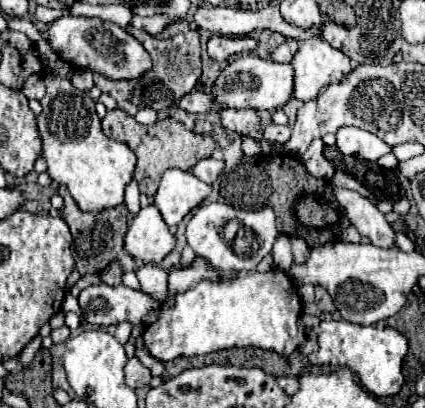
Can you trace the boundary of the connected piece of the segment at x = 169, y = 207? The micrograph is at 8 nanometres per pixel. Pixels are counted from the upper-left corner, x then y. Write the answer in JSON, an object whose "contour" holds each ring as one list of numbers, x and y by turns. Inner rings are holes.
{"contour":[[171,168,163,174,163,180,155,194,155,206,161,210,167,226,177,226,209,194,211,184,201,182,191,172]]}

